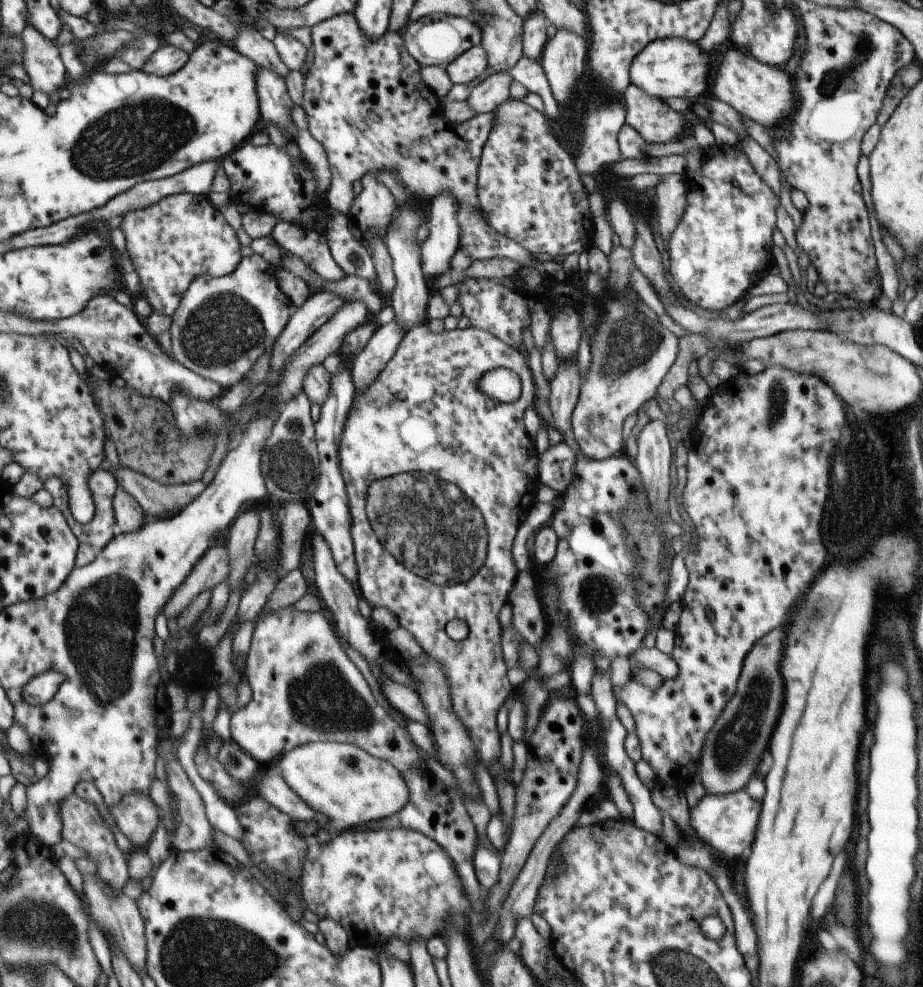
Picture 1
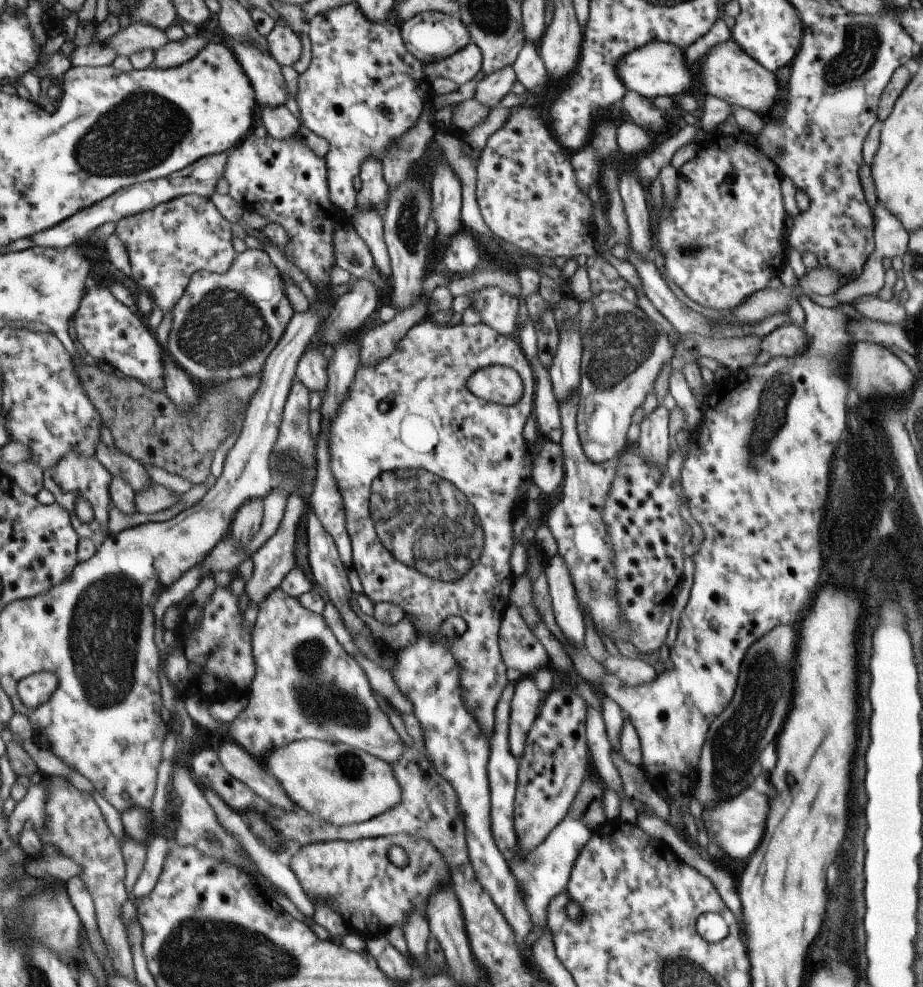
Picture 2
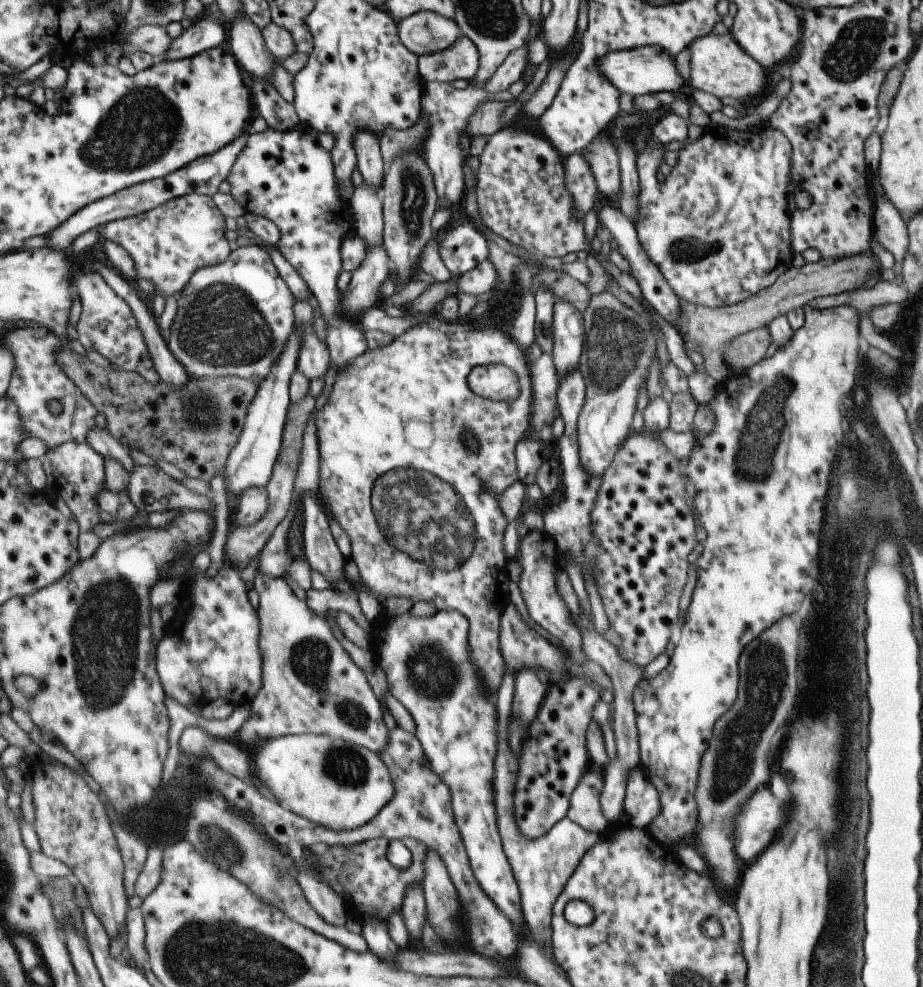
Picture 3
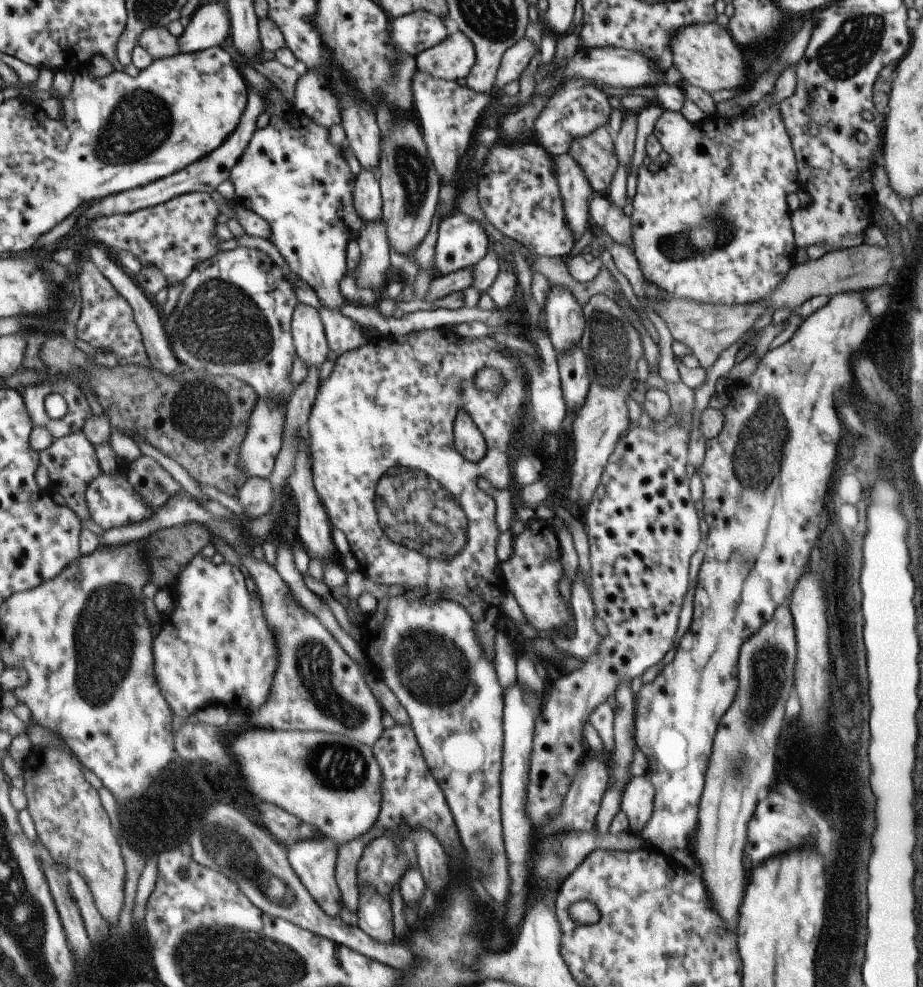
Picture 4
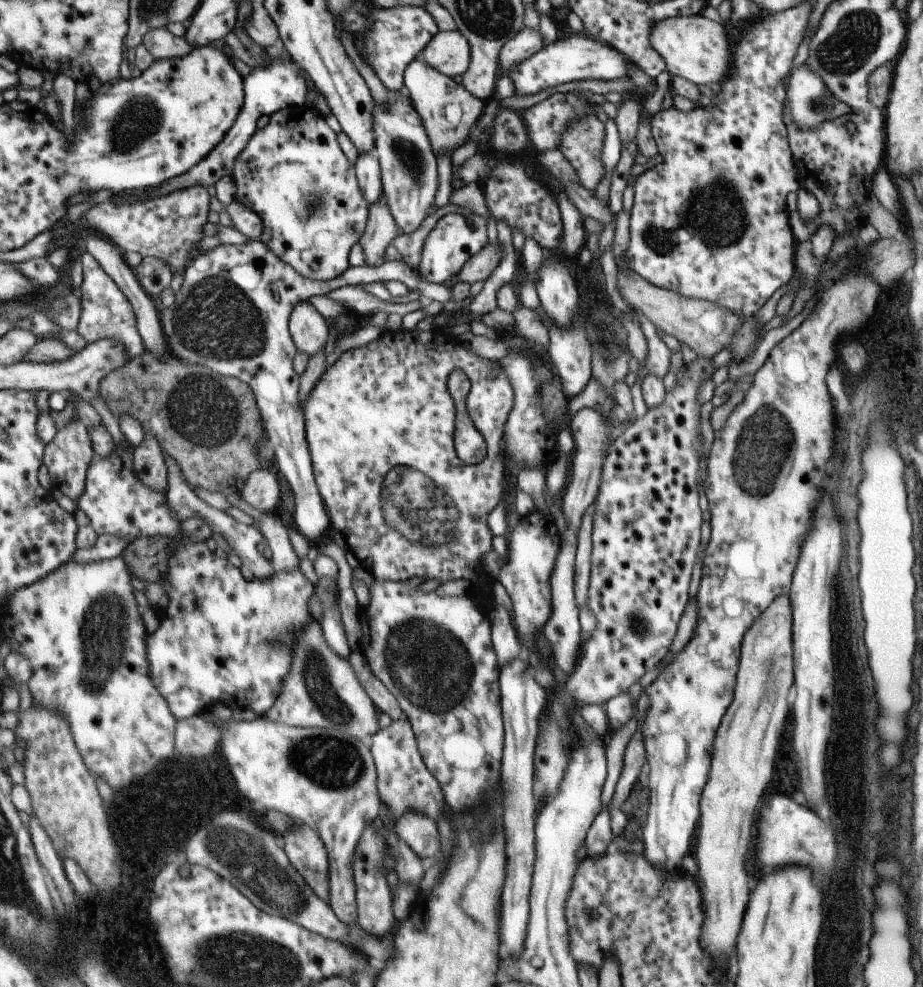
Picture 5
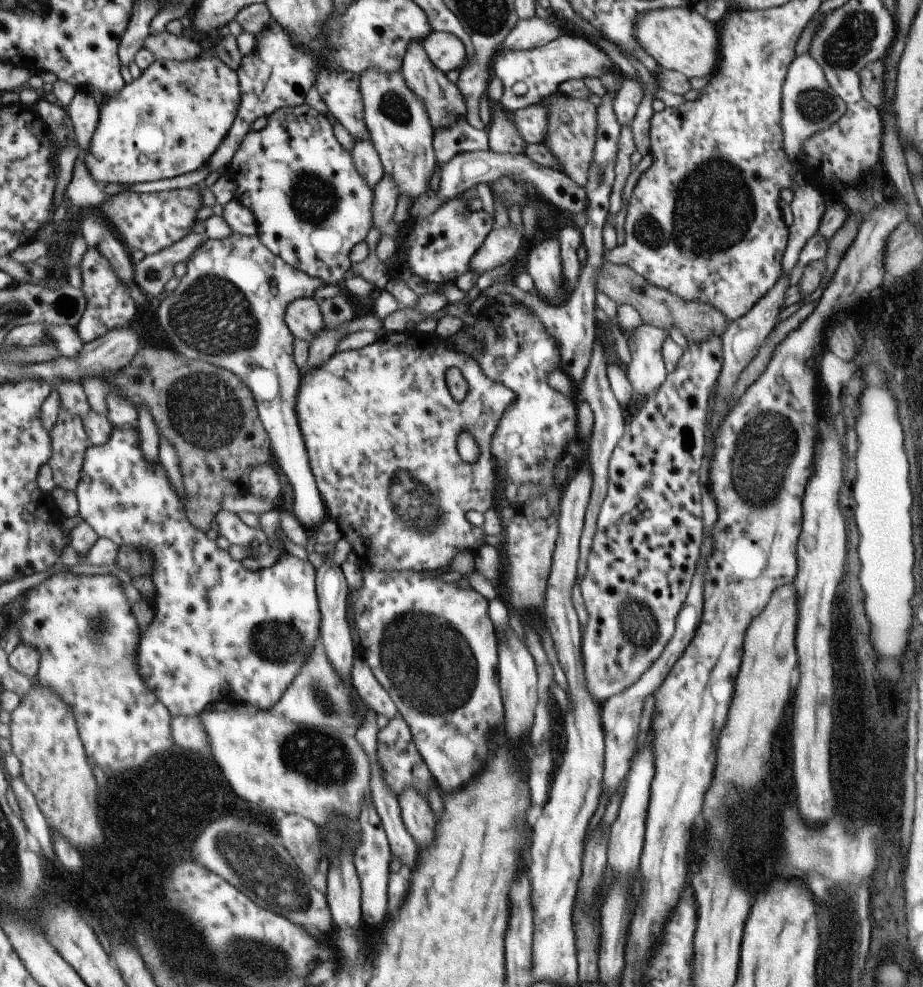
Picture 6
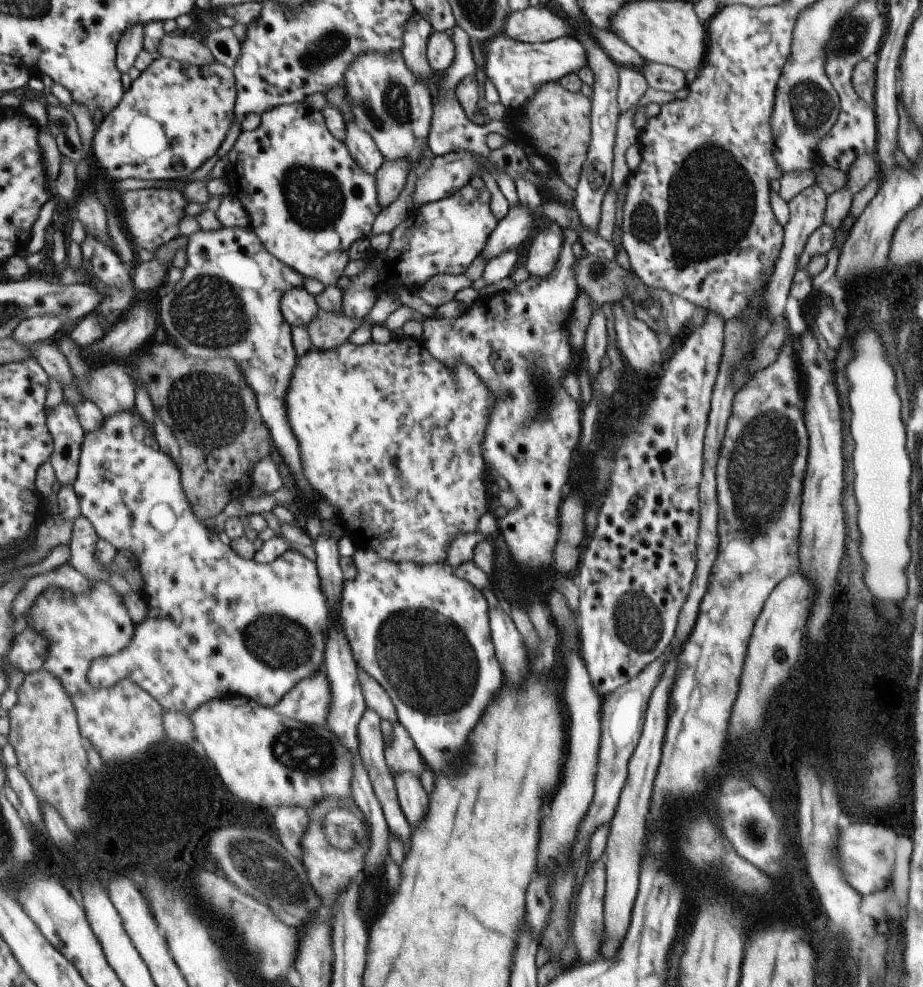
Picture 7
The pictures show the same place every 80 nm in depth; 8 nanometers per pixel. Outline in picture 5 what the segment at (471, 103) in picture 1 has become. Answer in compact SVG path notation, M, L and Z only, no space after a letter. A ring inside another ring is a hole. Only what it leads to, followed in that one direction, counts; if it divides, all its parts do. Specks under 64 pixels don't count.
M522 28L500 48L498 54L499 76L508 74L508 69L528 59L542 48L542 40L537 29Z

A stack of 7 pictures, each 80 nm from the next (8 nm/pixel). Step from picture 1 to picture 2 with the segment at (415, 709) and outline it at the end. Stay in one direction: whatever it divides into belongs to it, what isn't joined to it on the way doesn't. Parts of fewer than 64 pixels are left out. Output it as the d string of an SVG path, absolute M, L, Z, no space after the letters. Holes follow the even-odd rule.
M358 652L353 658L357 664L364 670L365 676L368 678L369 686L378 692L379 695L393 708L398 714L409 714L411 712L411 702L397 690L395 682L391 680L391 676L386 670L381 670L379 666L375 666L373 662L369 662L361 652Z

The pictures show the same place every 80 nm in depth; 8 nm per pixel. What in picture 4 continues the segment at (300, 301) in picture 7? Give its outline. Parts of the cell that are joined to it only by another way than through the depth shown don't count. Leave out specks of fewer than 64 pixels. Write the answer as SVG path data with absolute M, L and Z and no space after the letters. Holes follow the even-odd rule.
M297 303L290 320L294 354L306 369L319 369L329 350L318 310Z

